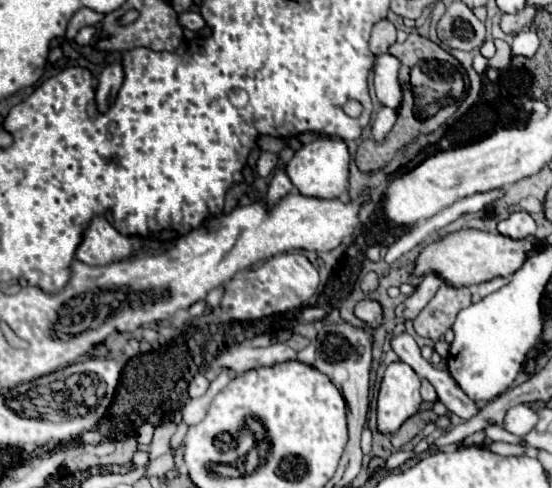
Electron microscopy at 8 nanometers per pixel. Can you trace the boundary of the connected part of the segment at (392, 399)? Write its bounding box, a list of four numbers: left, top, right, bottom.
[377,360,421,434]

